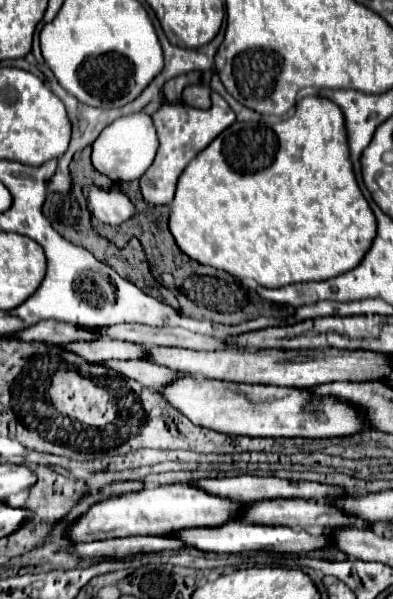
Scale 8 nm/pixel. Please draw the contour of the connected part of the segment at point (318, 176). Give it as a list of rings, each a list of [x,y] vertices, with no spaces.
[[[315,95],[297,101],[295,113],[271,127],[235,121],[185,167],[177,183],[169,229],[185,255],[227,271],[245,285],[249,279],[263,287],[325,281],[357,267],[377,235],[377,219],[357,185],[339,105]]]

